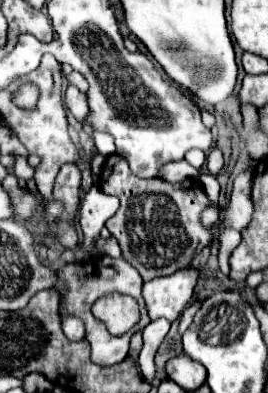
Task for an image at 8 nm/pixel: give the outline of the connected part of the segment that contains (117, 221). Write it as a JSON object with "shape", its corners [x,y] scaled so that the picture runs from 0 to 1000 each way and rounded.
{"shape":[[[410,394],[373,440],[373,481],[448,506],[448,532],[403,557],[396,578],[418,603],[440,608],[463,664],[478,664],[537,715],[709,679],[739,618],[746,634],[761,634],[799,613],[799,588],[769,583],[746,562],[746,542],[791,517],[724,455],[701,466],[627,466],[590,450],[530,455],[485,435],[455,399]]]}

